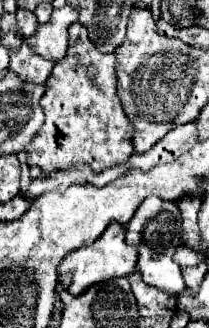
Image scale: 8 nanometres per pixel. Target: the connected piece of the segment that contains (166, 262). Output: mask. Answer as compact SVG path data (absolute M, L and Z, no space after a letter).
M148 196L132 216L130 224L126 226L126 244L140 246L138 248L138 272L142 280L150 286L156 286L172 296L180 294L186 286L182 280L180 266L174 262L174 252L182 244L182 220L176 202L162 200L158 196Z

